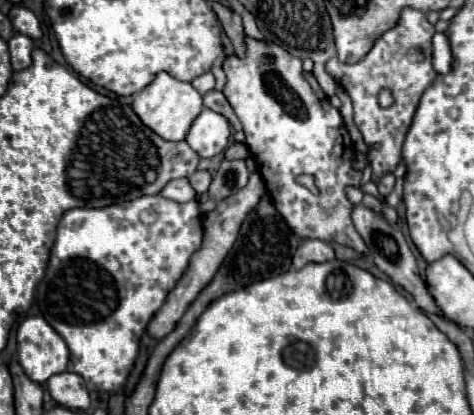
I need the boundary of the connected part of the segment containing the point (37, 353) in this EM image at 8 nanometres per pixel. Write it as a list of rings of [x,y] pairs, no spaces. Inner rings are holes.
[[[28,316],[18,326],[16,340],[18,362],[34,382],[44,384],[52,374],[66,370],[68,346],[42,316]]]

